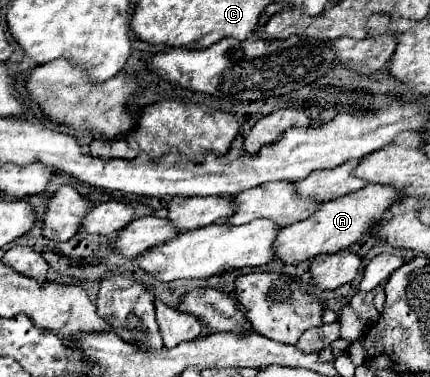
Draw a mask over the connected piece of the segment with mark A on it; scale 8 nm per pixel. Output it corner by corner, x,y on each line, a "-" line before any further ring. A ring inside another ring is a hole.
366,185
360,191
320,203
316,213
312,213
308,219
280,229
276,237
276,259
286,265
298,265
302,261
314,259
320,253
332,255
348,249
352,243
368,235
372,221
382,217
382,213
396,201
396,197
396,191
388,185

